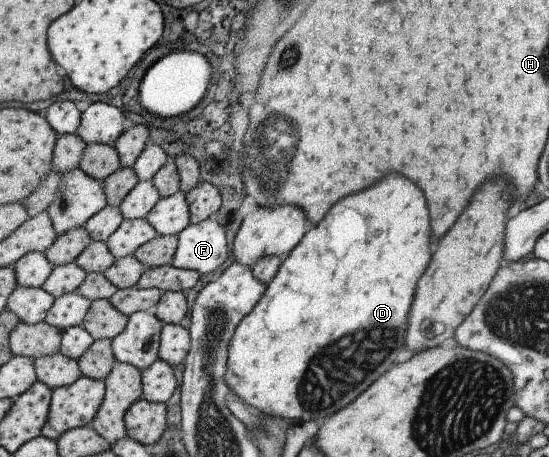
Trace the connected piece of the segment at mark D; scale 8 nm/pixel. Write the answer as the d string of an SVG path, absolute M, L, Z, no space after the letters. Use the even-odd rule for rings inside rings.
M388 173L372 187L334 203L326 217L282 257L262 297L236 325L226 349L224 383L259 415L280 415L291 424L332 416L391 369L398 353L402 353L414 287L428 259L430 227L426 203L420 189L406 177Z

